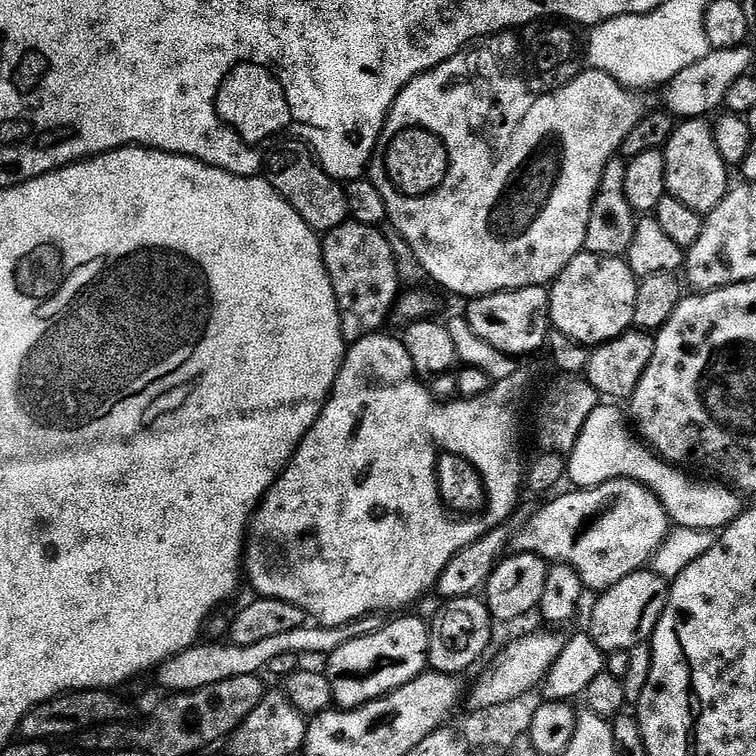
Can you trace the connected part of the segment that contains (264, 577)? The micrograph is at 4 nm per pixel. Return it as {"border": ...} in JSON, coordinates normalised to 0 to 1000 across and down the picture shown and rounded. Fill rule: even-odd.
{"border":[[[499,442],[485,444],[470,451],[456,464],[455,481],[450,487],[447,500],[442,505],[439,519],[434,524],[434,530],[429,533],[426,548],[415,558],[415,563],[399,579],[394,595],[386,602],[386,610],[376,618],[376,626],[362,638],[360,647],[351,653],[344,664],[344,671],[339,673],[339,681],[333,685],[331,702],[325,710],[325,762],[333,766],[333,772],[340,778],[345,790],[356,788],[364,794],[377,794],[385,799],[392,799],[402,806],[409,816],[413,815],[419,827],[430,831],[452,828],[464,820],[478,820],[480,815],[493,812],[524,812],[530,807],[540,807],[549,794],[556,794],[566,782],[575,779],[582,771],[585,754],[616,722],[622,722],[632,712],[642,706],[642,697],[656,698],[668,692],[672,681],[683,672],[683,665],[688,661],[688,644],[692,647],[696,640],[696,608],[693,614],[693,593],[688,589],[688,545],[683,541],[683,529],[677,524],[688,524],[693,519],[693,512],[698,508],[698,497],[693,489],[685,489],[675,500],[657,503],[651,509],[649,519],[640,524],[622,524],[618,526],[602,526],[594,534],[581,534],[571,525],[571,519],[561,507],[552,501],[552,492],[548,489],[548,479],[542,479],[542,468],[537,468],[537,458],[533,448],[519,444]],[[579,595],[594,598],[595,601],[611,601],[614,604],[624,604],[628,615],[642,624],[644,631],[643,642],[651,649],[651,667],[647,680],[643,684],[642,697],[632,692],[620,694],[608,692],[594,692],[587,687],[587,677],[581,671],[578,663],[577,639],[574,638],[574,619],[578,615]]]}

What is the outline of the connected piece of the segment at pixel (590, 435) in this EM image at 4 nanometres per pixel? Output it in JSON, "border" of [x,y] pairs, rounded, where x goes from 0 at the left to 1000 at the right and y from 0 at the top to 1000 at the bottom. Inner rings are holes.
{"border":[[[796,532],[775,553],[770,574],[750,604],[750,634],[758,635],[763,647],[788,646],[808,635],[837,635],[851,646],[858,646],[881,675],[885,689],[902,698],[934,698],[956,701],[979,681],[980,652],[958,638],[919,635],[909,630],[903,618],[896,616],[869,601],[837,567],[829,549],[819,545],[810,532]]]}

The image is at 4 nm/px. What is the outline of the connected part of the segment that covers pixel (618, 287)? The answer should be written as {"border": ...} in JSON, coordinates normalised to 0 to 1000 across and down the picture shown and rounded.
{"border":[[[770,332],[753,347],[728,381],[728,429],[734,438],[759,447],[766,455],[787,458],[817,447],[837,433],[839,399],[844,366],[836,361],[829,343],[817,339],[792,339]]]}

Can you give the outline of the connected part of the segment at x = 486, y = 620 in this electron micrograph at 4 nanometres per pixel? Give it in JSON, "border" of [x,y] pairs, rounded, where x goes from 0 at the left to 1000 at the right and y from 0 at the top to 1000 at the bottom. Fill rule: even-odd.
{"border":[[[630,786],[608,788],[603,794],[591,795],[586,802],[589,804],[569,820],[566,877],[573,889],[603,894],[627,882],[639,870],[640,861],[651,852],[653,821],[644,798]]]}

